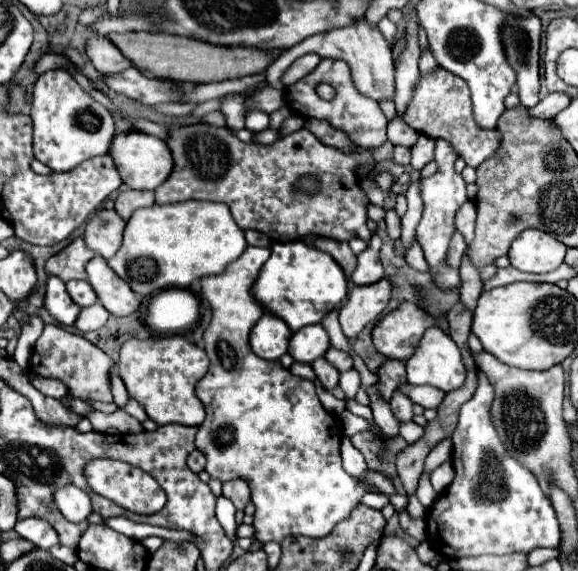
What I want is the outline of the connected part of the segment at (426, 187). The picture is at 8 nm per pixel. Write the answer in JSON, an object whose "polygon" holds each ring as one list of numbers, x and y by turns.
{"polygon":[[439,139,435,143,435,161,437,161,439,169,437,169,435,175,431,175,431,177,421,181,421,197,423,197,425,209,423,209,423,217,421,217,419,225,417,225,417,241,423,247,425,259,429,263,431,275,433,275,433,283,443,291,451,291,451,289,459,289,461,287,459,269,455,269,455,267,451,267,447,263,449,241,451,241,451,237,455,233,455,213,467,201,467,183,463,181,463,177,453,167,455,159,457,159,457,153,451,147,451,143,445,141,445,139]]}

